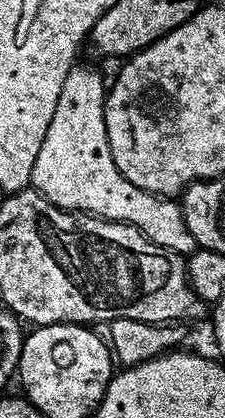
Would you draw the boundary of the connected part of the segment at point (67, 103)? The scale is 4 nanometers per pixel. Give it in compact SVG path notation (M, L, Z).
M75 64L68 79L64 79L64 87L60 87L60 99L56 99L56 111L52 114L52 123L48 123L48 135L44 135L44 143L40 143L40 155L36 155L36 164L32 166L30 185L58 209L88 213L92 217L103 217L105 221L122 221L139 229L147 239L171 255L193 253L199 246L196 239L192 239L192 231L188 231L188 223L184 223L181 204L177 200L157 197L154 193L144 191L128 183L128 179L120 175L112 159L108 131L104 123L107 82L102 82L102 77L96 70L82 64Z

